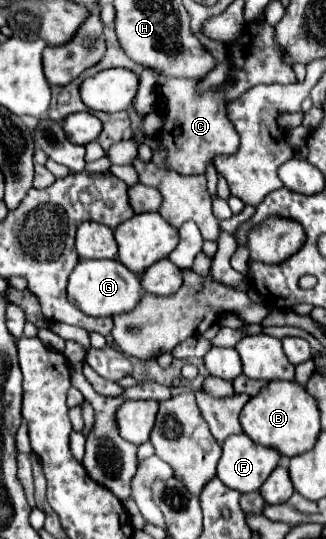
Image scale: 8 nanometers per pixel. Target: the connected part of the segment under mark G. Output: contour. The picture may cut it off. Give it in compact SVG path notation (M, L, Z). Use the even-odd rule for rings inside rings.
M80 260L68 282L68 300L88 316L114 316L130 312L140 302L142 292L140 276L128 272L128 268L116 260Z

